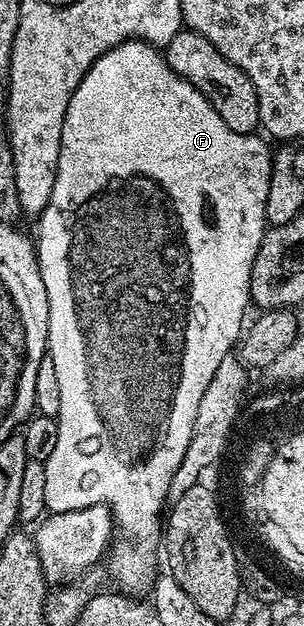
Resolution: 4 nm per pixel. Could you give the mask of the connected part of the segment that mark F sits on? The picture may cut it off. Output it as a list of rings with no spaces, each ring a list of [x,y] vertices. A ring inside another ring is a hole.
[[[132,40],[120,43],[115,49],[110,49],[84,75],[80,87],[72,95],[68,103],[68,111],[64,115],[64,131],[62,132],[62,142],[60,143],[60,159],[56,167],[56,183],[52,183],[52,195],[44,207],[44,211],[37,218],[38,237],[36,233],[36,248],[38,251],[38,266],[44,279],[44,291],[48,291],[48,335],[46,336],[46,348],[52,363],[56,366],[56,375],[60,382],[60,411],[57,415],[58,434],[56,435],[56,447],[52,450],[52,455],[48,455],[45,461],[46,466],[46,508],[50,511],[61,511],[64,509],[83,509],[93,505],[109,505],[110,511],[114,515],[114,528],[116,536],[112,541],[112,554],[114,553],[114,577],[119,581],[121,588],[126,591],[133,591],[135,594],[142,595],[142,592],[153,590],[154,578],[160,557],[154,552],[160,549],[160,534],[164,529],[164,510],[168,505],[169,484],[172,483],[172,475],[176,474],[176,469],[180,467],[184,453],[188,449],[189,440],[193,435],[193,423],[197,419],[197,408],[200,407],[201,396],[204,395],[205,388],[212,380],[212,375],[216,374],[221,360],[232,353],[232,350],[239,344],[240,338],[244,333],[244,322],[246,317],[246,305],[251,304],[250,299],[250,276],[252,275],[252,263],[256,259],[258,244],[262,242],[262,237],[268,228],[266,224],[266,200],[268,199],[268,183],[270,182],[270,159],[272,156],[271,146],[266,146],[264,142],[254,133],[237,133],[232,131],[224,123],[224,119],[204,99],[204,95],[192,83],[188,83],[166,61],[165,56],[155,46],[147,41]]]

